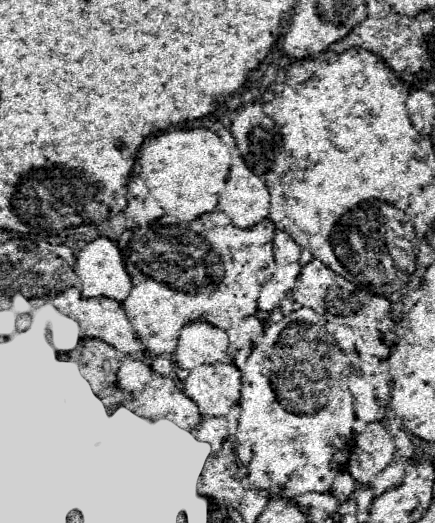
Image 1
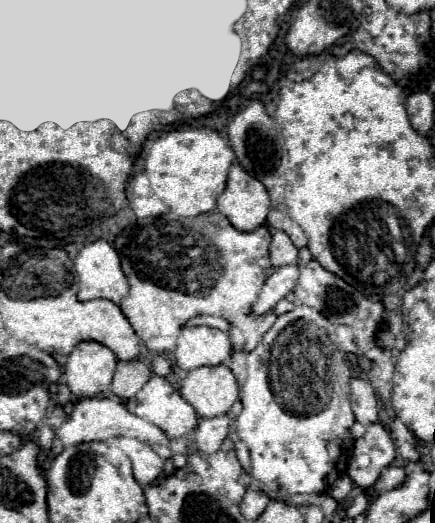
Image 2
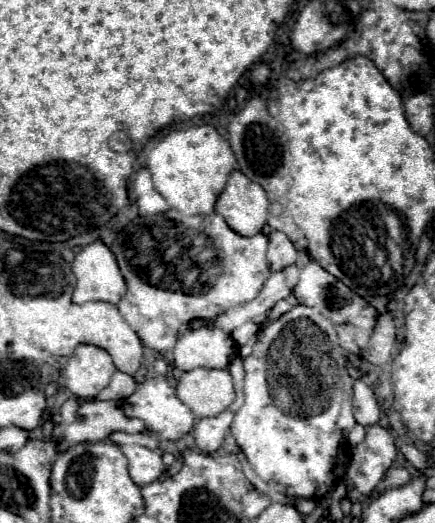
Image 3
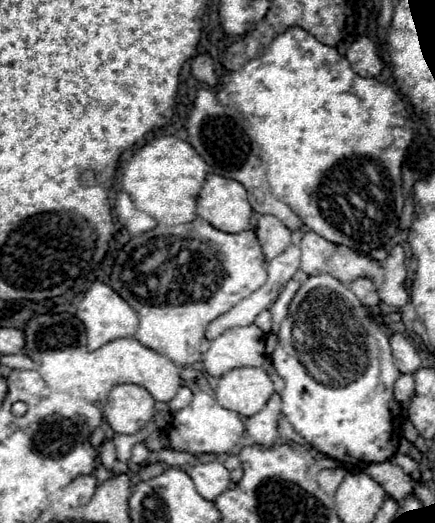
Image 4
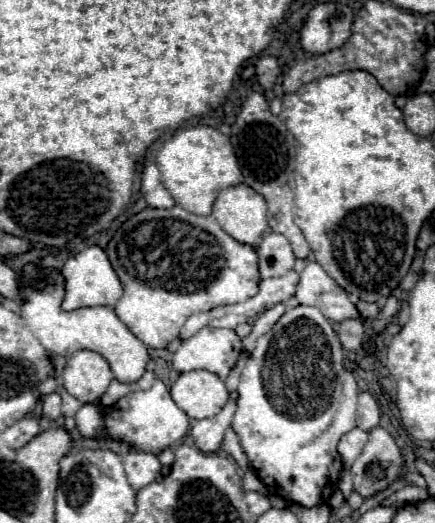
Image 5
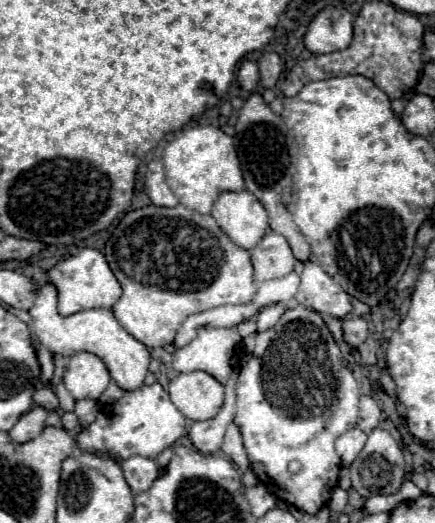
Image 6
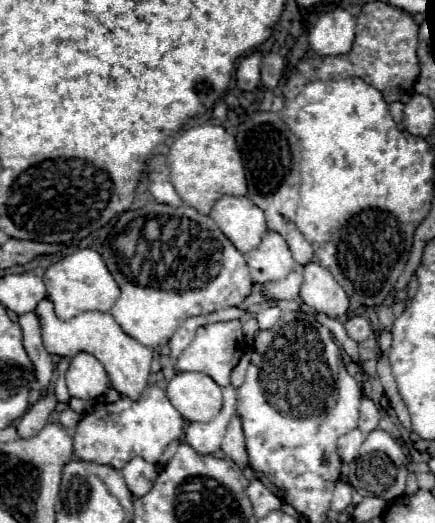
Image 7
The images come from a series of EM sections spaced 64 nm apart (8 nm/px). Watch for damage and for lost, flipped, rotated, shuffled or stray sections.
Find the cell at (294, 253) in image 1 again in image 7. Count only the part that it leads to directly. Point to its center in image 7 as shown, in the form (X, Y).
(271, 262)

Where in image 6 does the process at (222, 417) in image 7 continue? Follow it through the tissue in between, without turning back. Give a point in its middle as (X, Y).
(208, 436)

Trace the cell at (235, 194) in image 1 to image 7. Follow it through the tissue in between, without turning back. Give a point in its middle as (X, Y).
(241, 220)

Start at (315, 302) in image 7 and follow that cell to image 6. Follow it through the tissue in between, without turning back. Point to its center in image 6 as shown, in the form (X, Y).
(319, 291)

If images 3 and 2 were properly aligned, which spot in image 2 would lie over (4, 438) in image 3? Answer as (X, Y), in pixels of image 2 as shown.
(4, 438)

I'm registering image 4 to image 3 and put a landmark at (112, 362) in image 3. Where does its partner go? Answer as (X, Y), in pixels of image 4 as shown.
(149, 390)

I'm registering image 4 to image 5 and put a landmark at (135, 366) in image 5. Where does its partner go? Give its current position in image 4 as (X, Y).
(172, 387)

